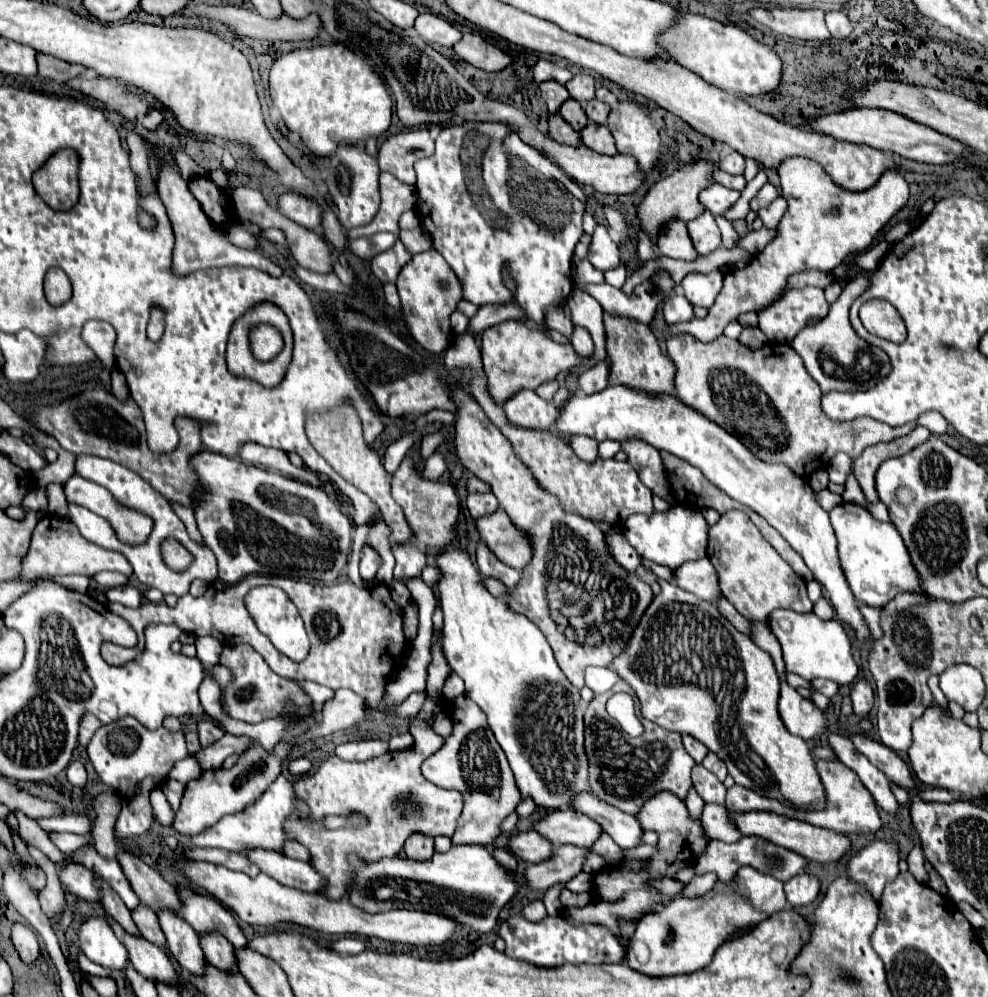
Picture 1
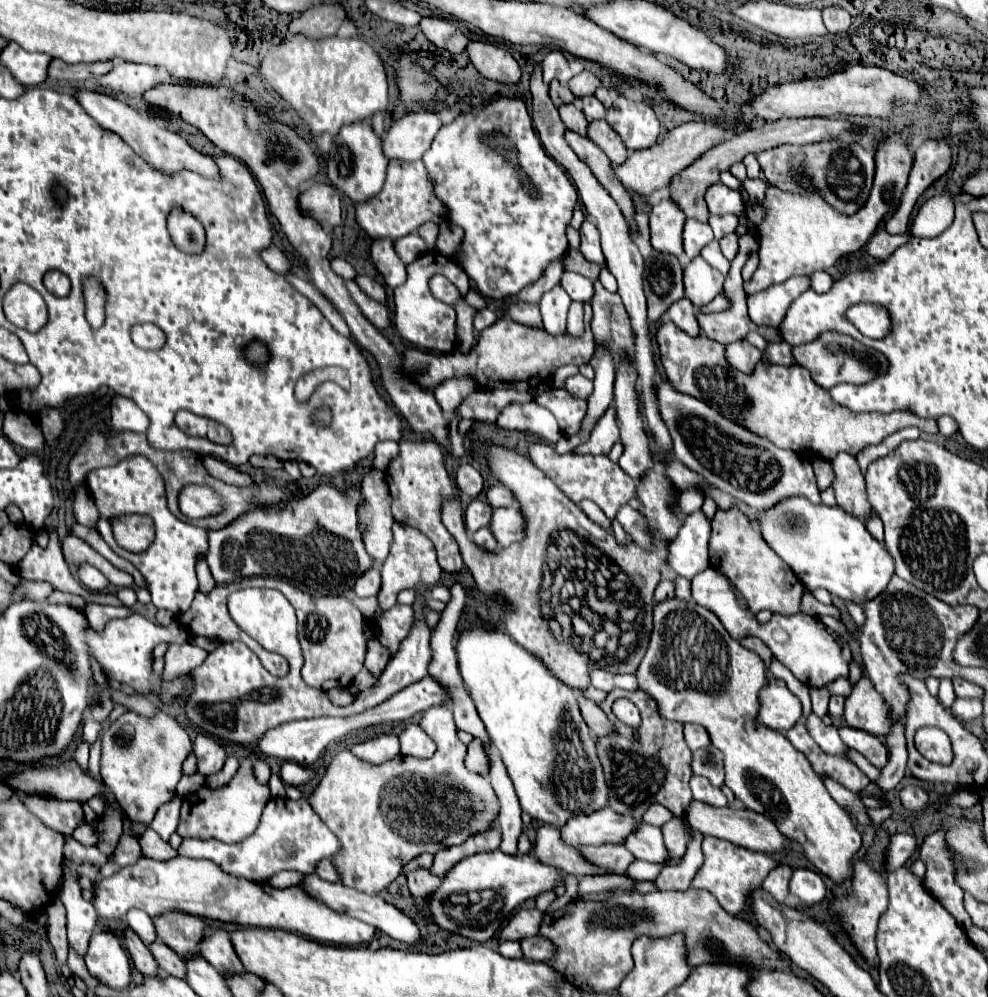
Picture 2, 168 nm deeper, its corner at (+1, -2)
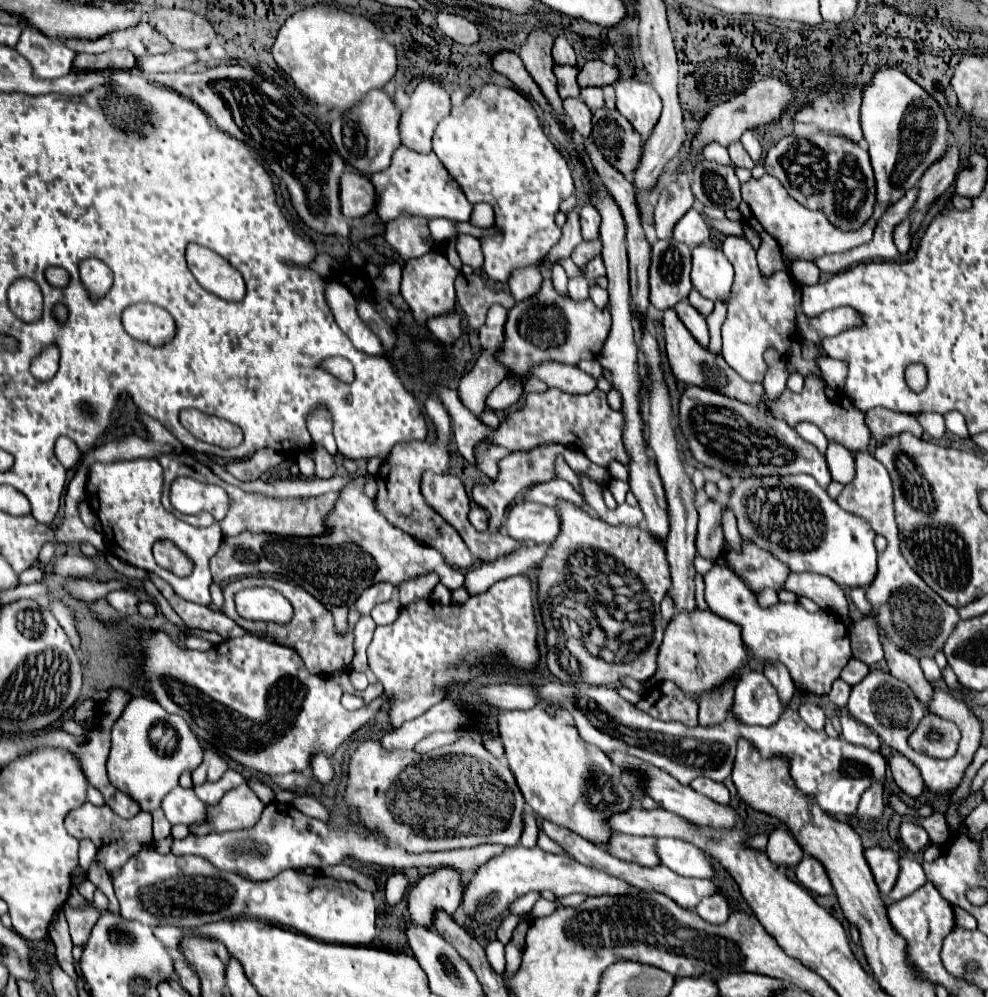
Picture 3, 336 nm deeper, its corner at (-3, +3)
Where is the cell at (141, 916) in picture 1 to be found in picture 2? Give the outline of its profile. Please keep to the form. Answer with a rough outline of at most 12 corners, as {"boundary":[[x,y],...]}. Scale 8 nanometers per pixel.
{"boundary":[[164,943],[150,947],[166,975],[184,979],[184,961]]}

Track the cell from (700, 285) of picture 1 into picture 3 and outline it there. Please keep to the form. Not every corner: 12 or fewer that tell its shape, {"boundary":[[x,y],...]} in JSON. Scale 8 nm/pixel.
{"boundary":[[692,250],[692,284],[708,300],[730,294],[722,250]]}

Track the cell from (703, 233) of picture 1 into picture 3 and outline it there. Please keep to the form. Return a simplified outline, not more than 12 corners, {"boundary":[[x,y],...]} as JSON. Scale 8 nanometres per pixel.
{"boundary":[[696,208],[674,228],[674,240],[696,248],[710,228]]}

